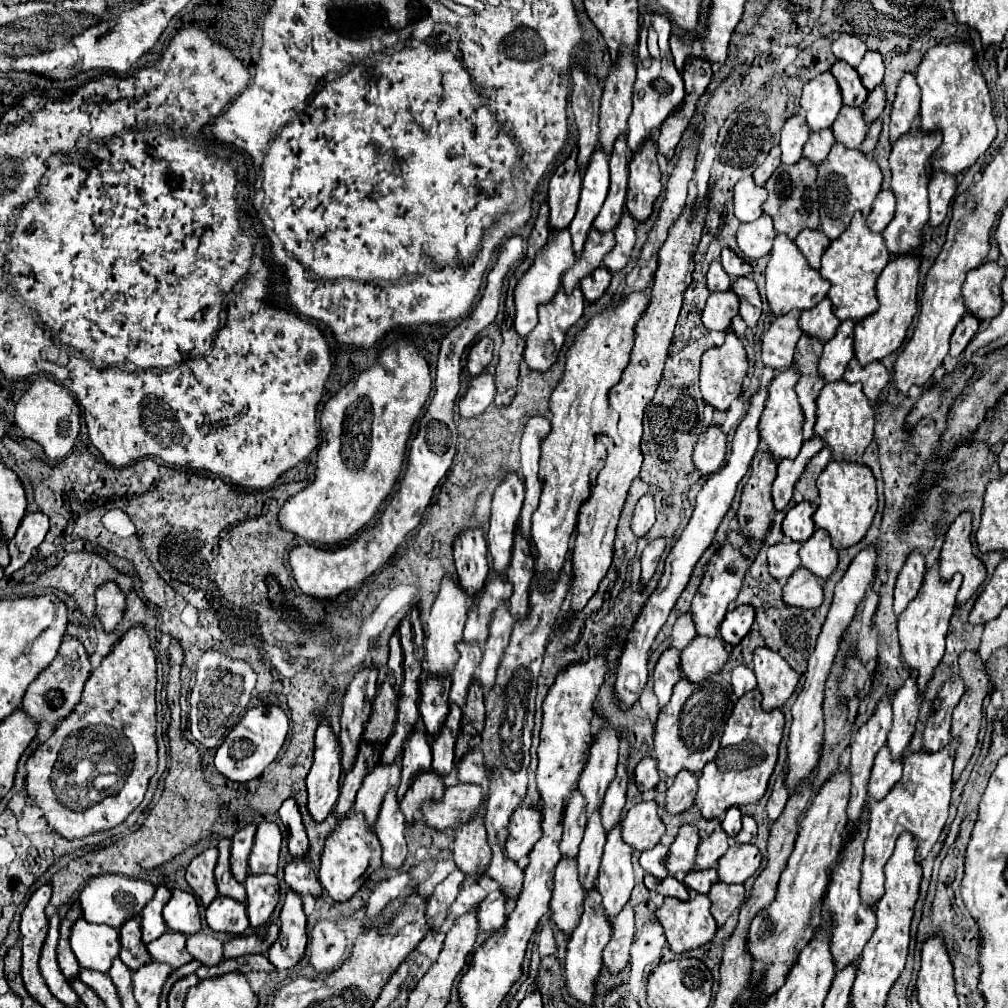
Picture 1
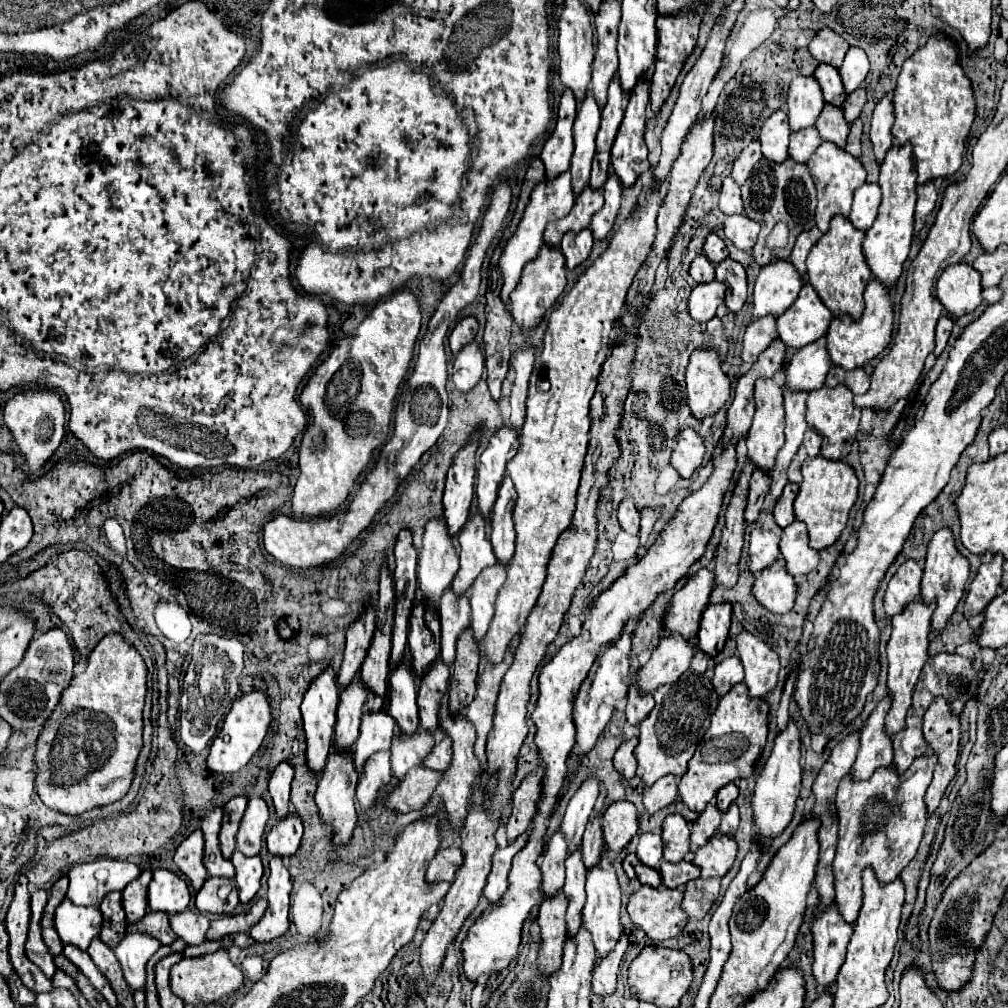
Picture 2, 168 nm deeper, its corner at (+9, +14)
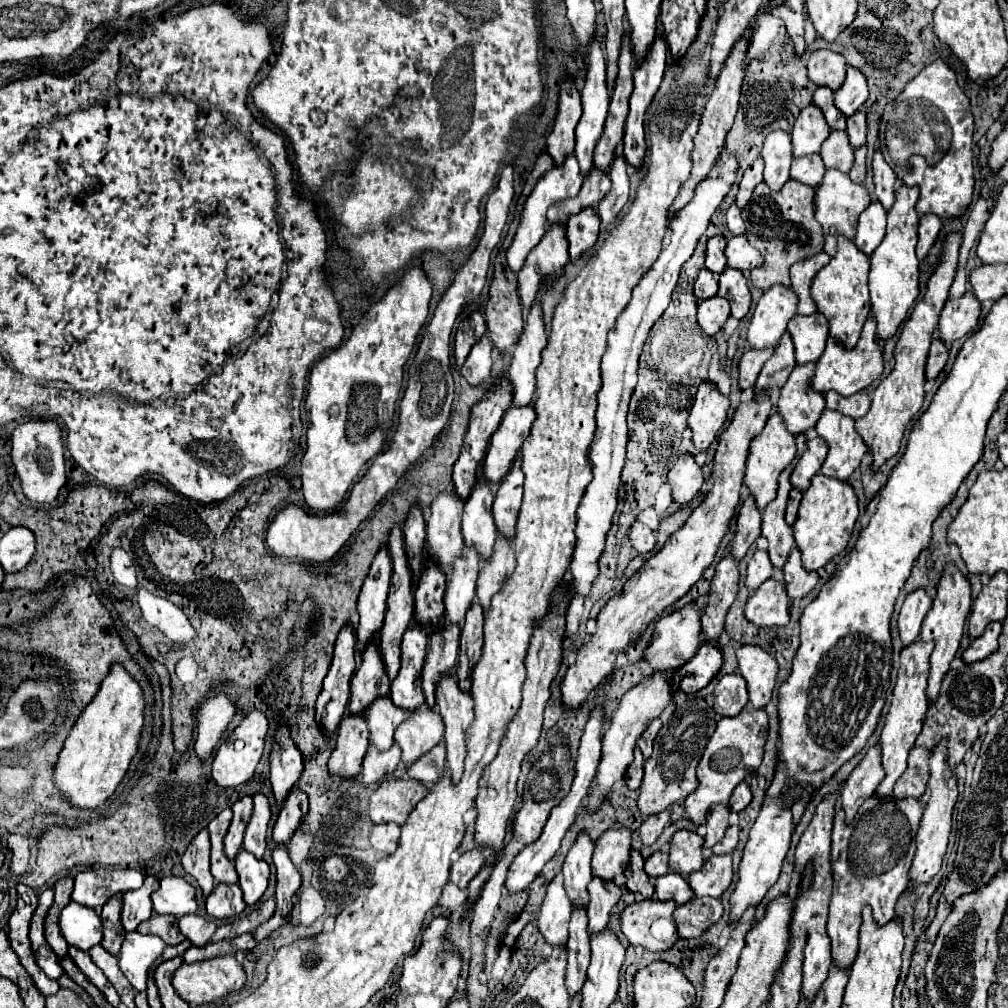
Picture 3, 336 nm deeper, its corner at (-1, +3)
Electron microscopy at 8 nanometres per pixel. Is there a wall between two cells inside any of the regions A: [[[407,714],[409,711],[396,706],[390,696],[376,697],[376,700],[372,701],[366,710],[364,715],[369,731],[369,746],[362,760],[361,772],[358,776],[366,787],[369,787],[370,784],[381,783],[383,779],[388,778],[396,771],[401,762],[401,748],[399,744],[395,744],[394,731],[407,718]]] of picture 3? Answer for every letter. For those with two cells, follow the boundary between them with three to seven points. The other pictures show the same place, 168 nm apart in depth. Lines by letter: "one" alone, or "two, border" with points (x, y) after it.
A: two, border (394, 742), (388, 749), (383, 751), (373, 743), (369, 743)

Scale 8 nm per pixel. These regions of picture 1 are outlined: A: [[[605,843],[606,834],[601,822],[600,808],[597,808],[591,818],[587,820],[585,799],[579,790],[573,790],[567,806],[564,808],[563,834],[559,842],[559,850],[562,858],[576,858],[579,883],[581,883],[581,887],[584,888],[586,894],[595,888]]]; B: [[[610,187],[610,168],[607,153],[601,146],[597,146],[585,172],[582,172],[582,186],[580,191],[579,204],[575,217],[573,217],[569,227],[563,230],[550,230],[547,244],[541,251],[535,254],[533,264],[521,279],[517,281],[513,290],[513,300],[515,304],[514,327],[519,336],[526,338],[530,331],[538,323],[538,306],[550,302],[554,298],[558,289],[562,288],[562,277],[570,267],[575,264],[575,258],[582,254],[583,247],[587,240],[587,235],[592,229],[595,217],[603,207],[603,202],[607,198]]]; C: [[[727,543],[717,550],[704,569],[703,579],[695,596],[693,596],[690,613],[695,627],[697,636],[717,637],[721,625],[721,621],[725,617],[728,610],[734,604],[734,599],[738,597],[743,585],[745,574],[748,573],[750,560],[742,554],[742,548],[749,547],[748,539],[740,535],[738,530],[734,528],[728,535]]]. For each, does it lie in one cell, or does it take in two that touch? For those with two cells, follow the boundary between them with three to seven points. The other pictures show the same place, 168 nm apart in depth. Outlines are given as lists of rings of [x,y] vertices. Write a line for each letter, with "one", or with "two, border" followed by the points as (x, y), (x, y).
A: two, border (588, 820), (585, 823), (576, 857)
B: two, border (568, 228), (571, 246), (576, 255)
C: one

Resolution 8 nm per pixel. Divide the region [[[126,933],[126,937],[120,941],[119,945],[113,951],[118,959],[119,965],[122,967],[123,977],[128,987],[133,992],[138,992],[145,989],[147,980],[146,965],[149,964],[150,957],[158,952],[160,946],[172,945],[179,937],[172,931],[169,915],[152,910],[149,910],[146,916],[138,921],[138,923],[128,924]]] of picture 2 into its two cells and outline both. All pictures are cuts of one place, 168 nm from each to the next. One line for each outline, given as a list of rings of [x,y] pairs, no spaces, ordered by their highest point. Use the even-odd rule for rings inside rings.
[[[149,910],[146,916],[138,921],[138,923],[135,922],[127,925],[126,933],[133,934],[137,932],[151,935],[151,937],[158,939],[161,946],[172,945],[176,939],[179,939],[176,933],[172,931],[169,915],[152,910]]]
[[[127,933],[113,950],[119,965],[122,967],[123,977],[133,992],[145,989],[147,972],[146,965],[150,957],[160,949],[160,941],[142,933]]]

